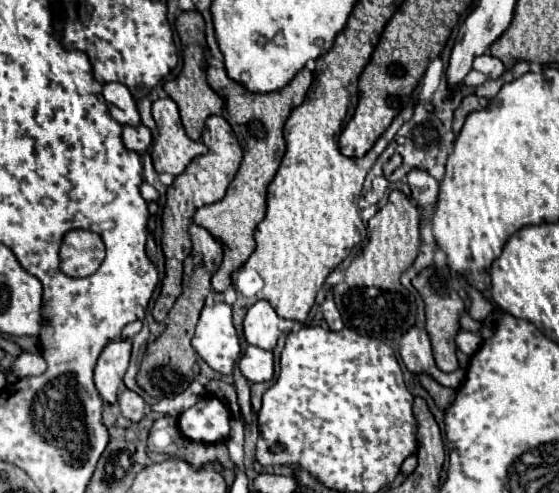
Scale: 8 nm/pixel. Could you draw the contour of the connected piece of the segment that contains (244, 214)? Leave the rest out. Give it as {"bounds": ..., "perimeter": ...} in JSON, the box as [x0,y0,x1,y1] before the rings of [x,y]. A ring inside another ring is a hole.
{"bounds":[193,69,313,293],"perimeter":[[[207,69],[207,83],[211,89],[217,89],[219,95],[225,99],[225,111],[223,117],[229,121],[233,127],[239,143],[243,145],[243,161],[239,167],[237,177],[231,181],[227,195],[211,205],[205,205],[197,209],[193,221],[201,227],[205,227],[221,245],[223,245],[223,263],[213,275],[213,291],[223,293],[231,283],[233,275],[237,269],[243,267],[243,263],[249,259],[249,255],[255,251],[255,237],[253,231],[257,223],[263,221],[265,209],[267,209],[267,185],[273,181],[273,175],[279,167],[279,161],[285,153],[285,137],[283,137],[283,127],[289,117],[289,113],[303,103],[305,93],[311,85],[313,73],[309,69],[301,69],[293,81],[289,81],[283,89],[273,91],[273,93],[251,93],[245,91],[243,85],[231,81],[225,73],[225,69]],[[289,95],[295,95],[295,105]]]}

